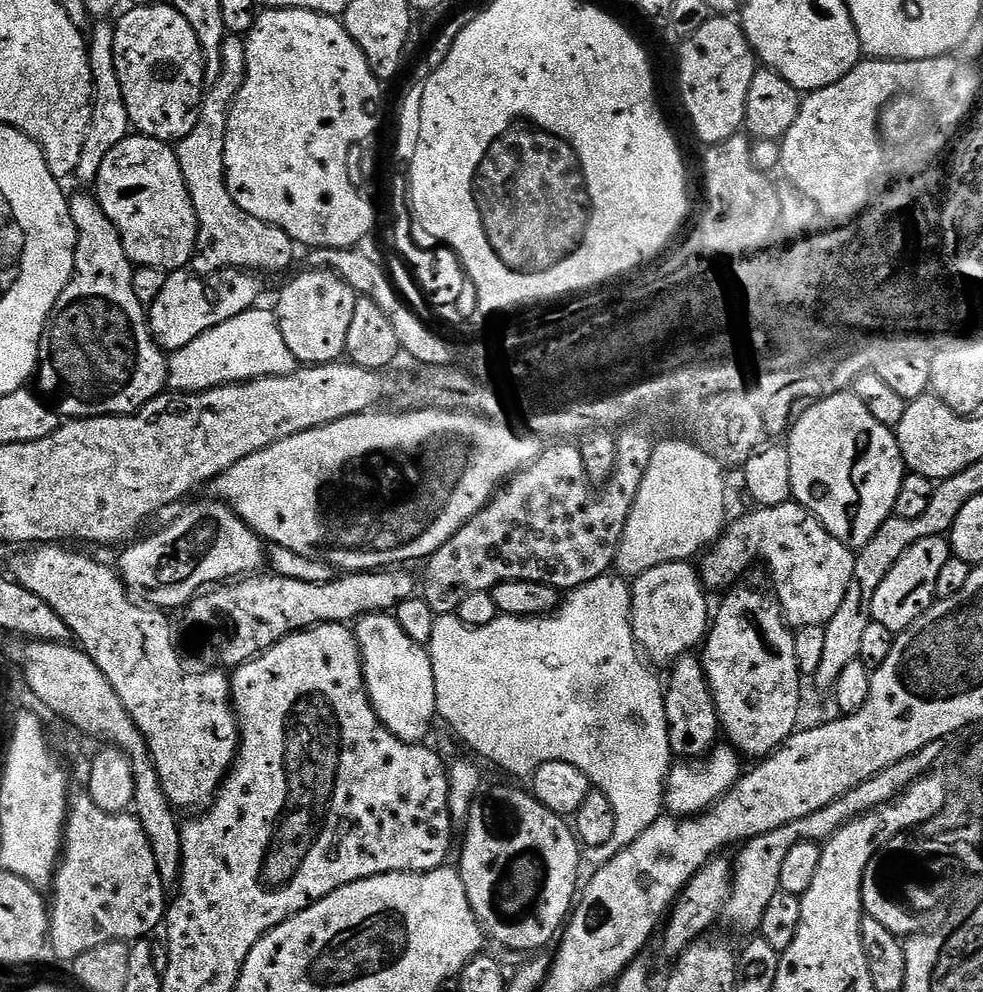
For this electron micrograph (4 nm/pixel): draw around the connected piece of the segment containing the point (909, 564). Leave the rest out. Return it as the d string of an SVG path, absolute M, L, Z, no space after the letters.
M931 536L922 538L922 542L914 542L914 546L910 546L898 562L894 562L894 570L882 578L882 586L878 586L874 594L872 620L882 622L882 626L891 632L905 632L926 609L932 607L936 600L938 574L952 556L952 545L943 536Z

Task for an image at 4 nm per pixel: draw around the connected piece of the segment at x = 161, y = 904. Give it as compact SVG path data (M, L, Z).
M80 794L80 796L73 795L71 797L68 822L64 826L64 847L62 849L60 863L56 866L55 877L50 885L51 892L50 952L53 952L58 959L65 960L65 962L76 960L82 954L86 954L86 950L94 950L94 946L106 946L106 942L114 942L115 940L135 942L151 937L153 935L151 932L159 924L161 927L166 920L166 896L164 900L166 886L158 874L158 866L154 866L154 850L150 850L150 838L146 838L146 830L142 830L142 822L138 822L135 814L125 814L123 812L110 814L106 810L98 810L98 806L94 806L94 802L86 794Z

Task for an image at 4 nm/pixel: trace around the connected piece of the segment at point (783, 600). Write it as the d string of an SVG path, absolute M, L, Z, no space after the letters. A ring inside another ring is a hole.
M795 502L745 511L733 524L731 521L725 527L720 539L711 545L703 556L704 565L699 565L698 571L705 589L708 590L731 589L749 571L747 568L756 559L760 559L768 567L766 572L774 585L774 595L793 629L826 625L830 622L830 618L834 618L834 614L838 614L838 606L842 606L842 598L846 598L846 590L850 590L850 578L854 578L856 561L856 552L853 549L838 542L838 538L830 535L822 526L822 522L818 522L813 512L806 511L801 504Z

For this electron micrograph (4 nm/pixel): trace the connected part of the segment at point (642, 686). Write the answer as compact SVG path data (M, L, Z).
M605 582L584 584L573 588L563 597L555 612L542 616L500 616L481 628L469 628L459 620L456 614L437 616L434 622L434 634L430 645L432 669L434 670L434 690L436 691L436 710L439 719L445 720L456 731L456 736L464 740L468 748L477 752L481 761L489 760L497 764L504 772L512 776L531 777L546 762L570 762L578 766L582 774L591 782L595 791L601 792L609 799L610 806L618 814L624 812L652 812L660 814L665 811L664 786L673 763L670 738L664 726L664 684L651 672L649 661L645 659L632 633L632 589L615 588Z

